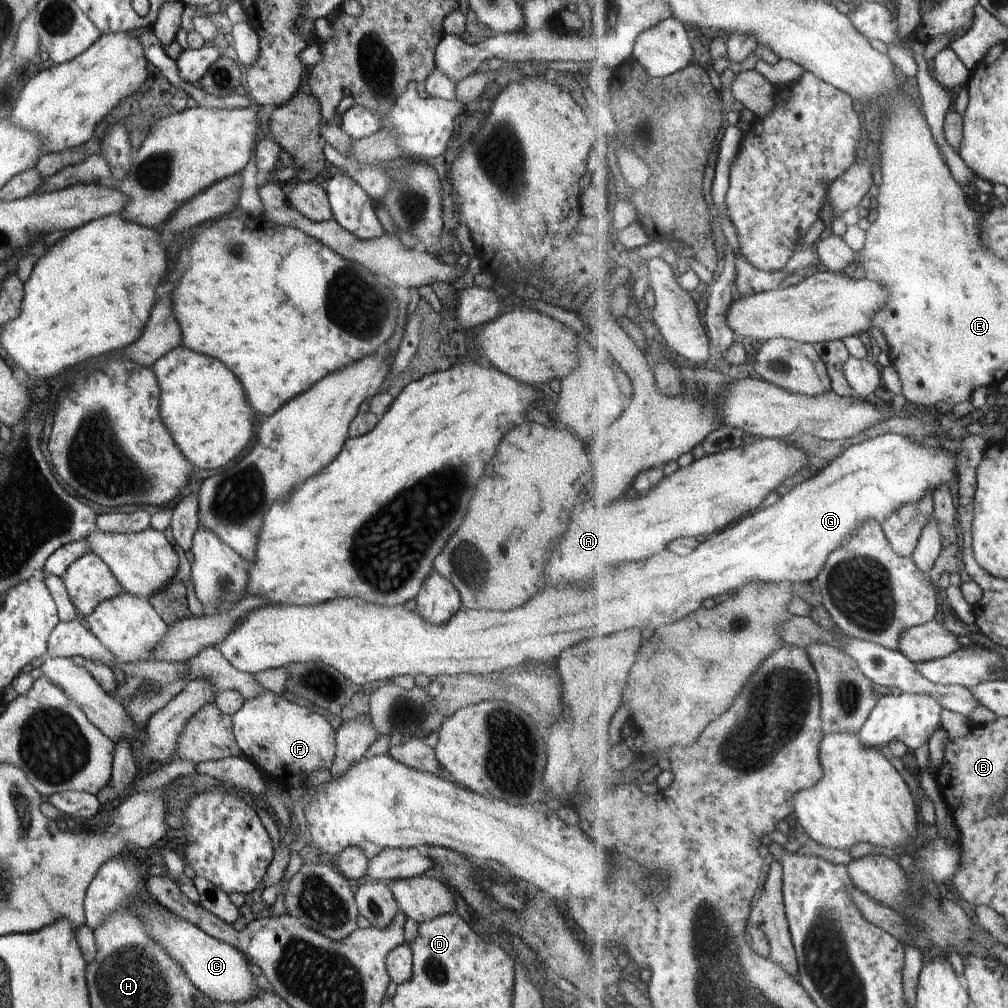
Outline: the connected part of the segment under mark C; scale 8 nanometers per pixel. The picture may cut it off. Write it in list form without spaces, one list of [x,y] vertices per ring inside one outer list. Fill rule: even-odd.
[[[112,858],[106,861],[89,884],[83,908],[85,924],[92,930],[99,927],[110,913],[116,909],[128,907],[137,912],[149,930],[153,941],[161,947],[184,969],[191,983],[218,1003],[245,1003],[259,995],[256,976],[250,971],[250,961],[244,959],[243,953],[237,948],[210,937],[195,924],[177,917],[159,904],[149,894],[146,874],[136,859]]]

